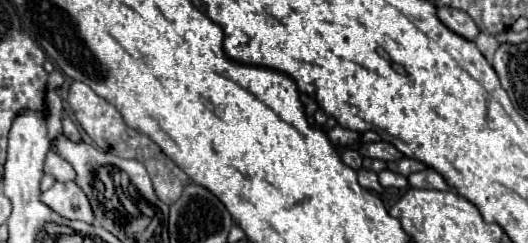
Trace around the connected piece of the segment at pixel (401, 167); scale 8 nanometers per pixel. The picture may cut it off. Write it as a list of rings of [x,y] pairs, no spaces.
[[[403,157],[403,159],[397,163],[397,173],[403,175],[403,177],[407,177],[407,175],[411,175],[411,173],[415,173],[415,171],[421,171],[421,169],[425,169],[425,165],[419,163],[419,161],[415,161],[415,159]]]

